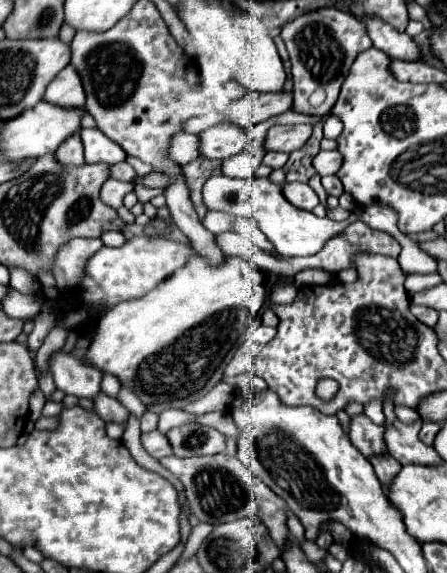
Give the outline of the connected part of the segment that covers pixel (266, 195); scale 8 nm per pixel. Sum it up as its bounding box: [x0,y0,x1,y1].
[203,175,347,257]

